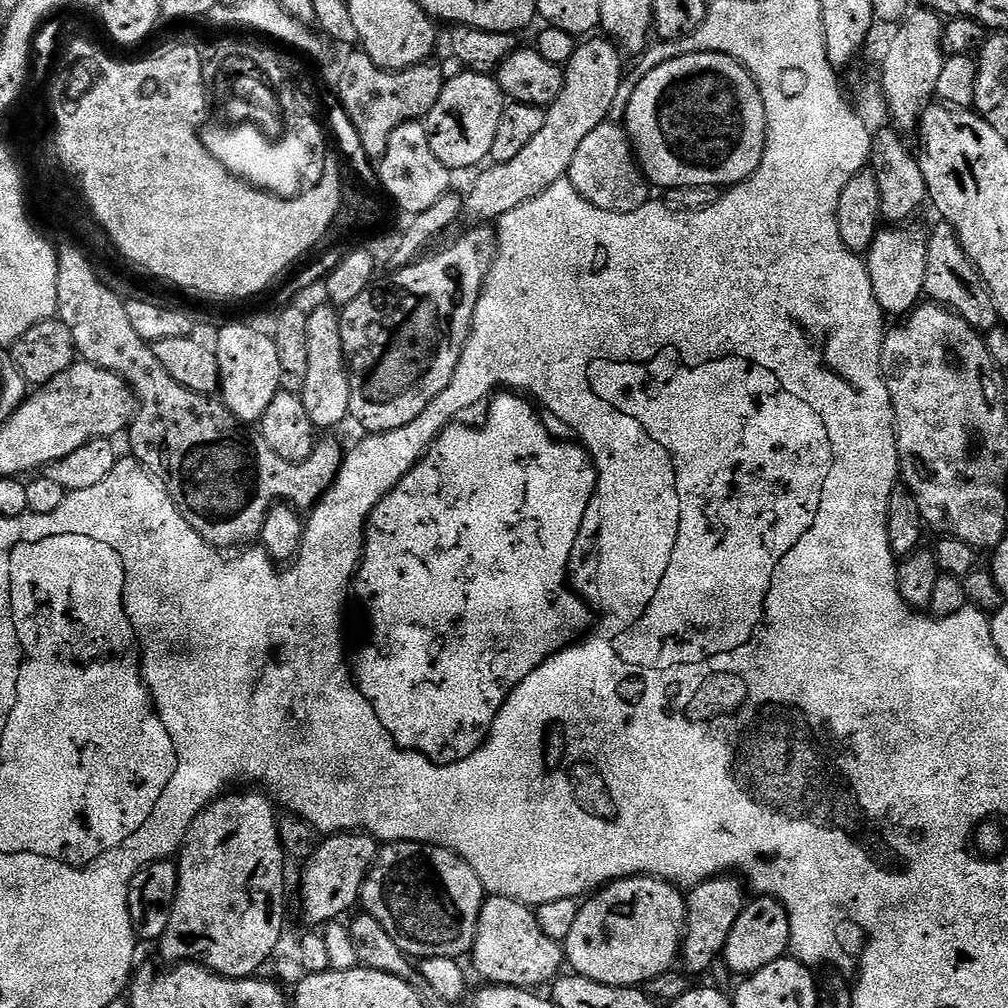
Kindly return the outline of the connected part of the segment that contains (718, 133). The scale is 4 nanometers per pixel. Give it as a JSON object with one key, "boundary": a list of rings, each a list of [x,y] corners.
{"boundary":[[[684,52],[680,56],[673,55],[664,60],[658,67],[649,72],[643,73],[636,84],[636,89],[632,92],[632,97],[628,100],[628,109],[624,112],[623,127],[628,133],[628,139],[632,141],[632,151],[636,154],[636,159],[640,165],[640,171],[648,179],[649,185],[656,184],[661,190],[677,188],[678,186],[731,186],[741,184],[743,180],[754,174],[762,162],[764,147],[768,141],[768,123],[766,122],[766,110],[762,102],[760,87],[756,84],[756,79],[737,62],[733,56],[723,56],[720,52]]]}

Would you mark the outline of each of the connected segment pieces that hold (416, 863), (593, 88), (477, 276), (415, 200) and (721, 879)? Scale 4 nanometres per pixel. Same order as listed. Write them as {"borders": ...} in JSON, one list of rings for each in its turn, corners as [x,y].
{"borders":[[[[398,840],[377,851],[360,898],[363,911],[378,918],[386,934],[410,958],[464,958],[471,953],[486,893],[478,874],[458,853],[436,844]]],[[[588,38],[577,43],[570,62],[563,65],[562,94],[558,94],[555,102],[548,105],[540,133],[510,162],[489,163],[475,173],[476,181],[464,196],[464,216],[467,219],[472,219],[472,222],[499,222],[503,216],[510,214],[510,210],[518,210],[518,206],[530,202],[530,198],[542,194],[547,188],[554,186],[554,182],[565,179],[570,170],[570,162],[574,162],[574,154],[578,154],[578,146],[582,146],[584,139],[611,117],[608,115],[620,96],[620,83],[624,80],[625,57],[611,39],[596,39]]],[[[472,226],[469,232],[462,233],[449,248],[444,248],[433,256],[427,256],[407,264],[404,268],[395,269],[391,273],[393,276],[388,276],[385,280],[377,279],[371,288],[362,290],[362,294],[358,294],[358,298],[354,298],[354,302],[347,304],[340,312],[340,333],[344,343],[344,355],[350,358],[350,386],[352,387],[350,416],[353,421],[356,419],[365,428],[363,430],[365,433],[398,432],[402,426],[414,422],[414,418],[418,418],[418,414],[422,414],[422,410],[426,410],[426,406],[430,406],[430,402],[434,402],[434,398],[438,398],[438,394],[442,394],[442,390],[450,386],[450,378],[454,378],[454,370],[458,366],[468,336],[472,332],[472,319],[474,310],[478,306],[480,292],[484,289],[492,263],[496,261],[496,233],[488,226]]],[[[413,122],[398,126],[394,134],[390,134],[390,142],[386,146],[386,154],[378,161],[380,180],[384,188],[396,199],[400,208],[405,208],[408,214],[415,214],[428,209],[431,204],[438,202],[442,194],[450,190],[448,184],[453,173],[438,158],[434,158],[434,150],[430,150],[428,130],[423,123]]],[[[721,874],[694,885],[687,893],[684,902],[686,918],[682,941],[682,964],[684,960],[685,966],[683,967],[689,973],[707,973],[712,963],[721,959],[726,946],[726,938],[730,938],[730,930],[734,930],[734,922],[738,922],[738,914],[742,914],[744,909],[746,903],[744,892],[746,893],[745,885],[735,875]]]]}

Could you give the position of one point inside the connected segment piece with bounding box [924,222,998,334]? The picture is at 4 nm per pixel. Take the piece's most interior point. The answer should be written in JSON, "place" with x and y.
{"place":[952,280]}

